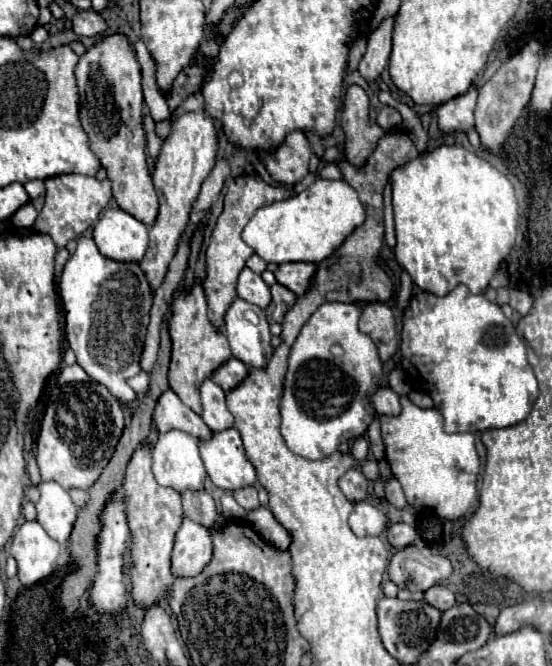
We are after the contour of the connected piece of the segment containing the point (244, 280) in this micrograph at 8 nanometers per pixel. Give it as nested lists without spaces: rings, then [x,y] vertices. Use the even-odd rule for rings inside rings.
[[[244,268],[238,276],[238,296],[262,310],[268,308],[268,304],[272,302],[272,294],[270,288],[266,286],[266,282],[262,280],[260,274],[252,272],[250,268]]]

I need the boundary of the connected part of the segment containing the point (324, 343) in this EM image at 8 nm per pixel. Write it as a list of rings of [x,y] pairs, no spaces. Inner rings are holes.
[[[342,302],[322,304],[302,326],[296,342],[290,348],[288,372],[280,396],[280,414],[282,414],[280,432],[282,438],[286,440],[286,446],[302,458],[320,460],[334,454],[342,442],[360,438],[376,416],[370,404],[370,396],[380,386],[382,362],[378,358],[376,344],[358,330],[358,318],[360,318],[360,308],[356,304],[342,304]],[[332,346],[340,346],[342,354],[336,356],[332,352]]]

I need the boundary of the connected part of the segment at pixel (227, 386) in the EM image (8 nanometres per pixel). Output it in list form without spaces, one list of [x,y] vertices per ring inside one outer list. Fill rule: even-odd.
[[[230,358],[226,364],[222,364],[214,374],[212,374],[212,380],[224,390],[224,392],[230,392],[234,390],[238,384],[242,384],[248,376],[248,368],[244,362],[236,360],[236,358]]]

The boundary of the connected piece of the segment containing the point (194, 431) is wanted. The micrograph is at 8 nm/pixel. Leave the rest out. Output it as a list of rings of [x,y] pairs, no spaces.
[[[172,390],[160,396],[154,410],[154,424],[160,434],[166,434],[170,430],[182,430],[194,436],[196,440],[212,438],[212,430],[204,424],[204,420],[198,414],[194,414],[188,406],[184,406]]]

